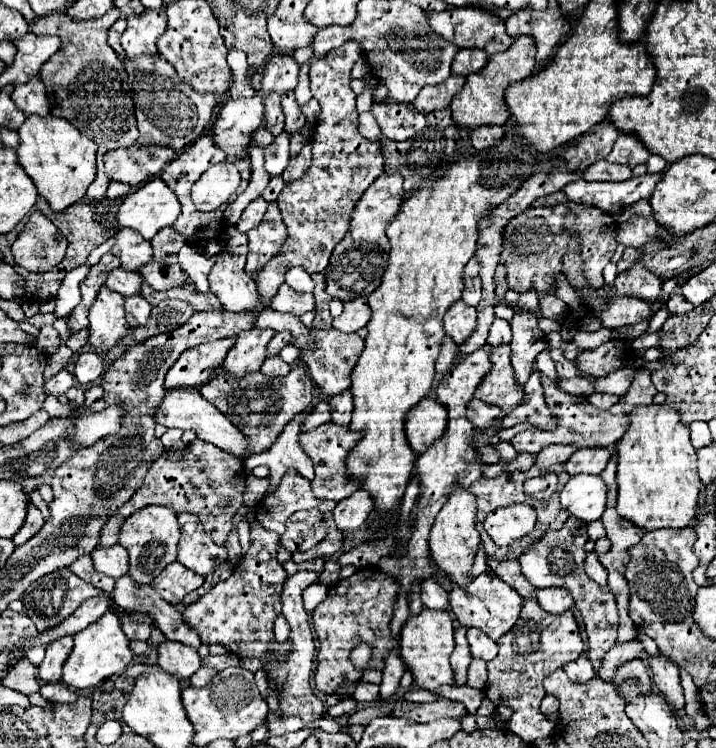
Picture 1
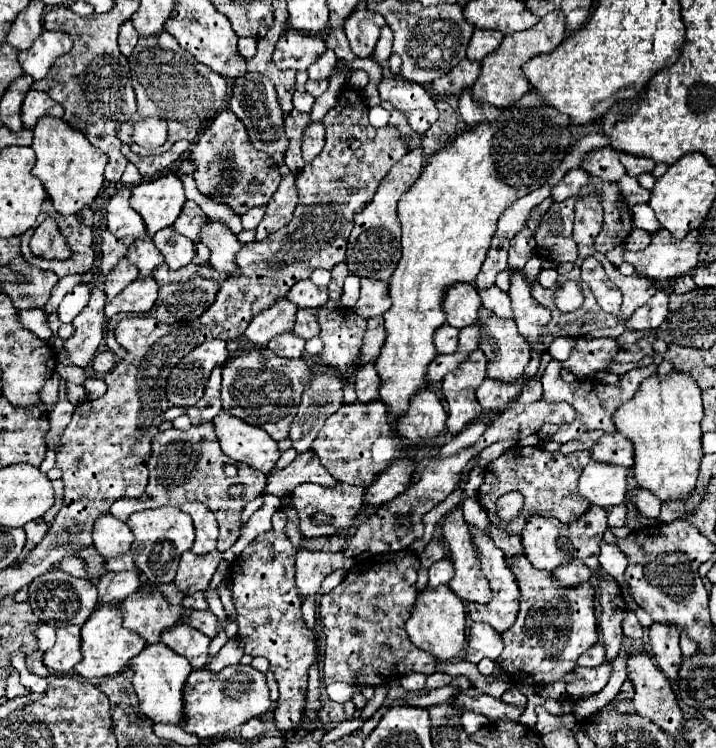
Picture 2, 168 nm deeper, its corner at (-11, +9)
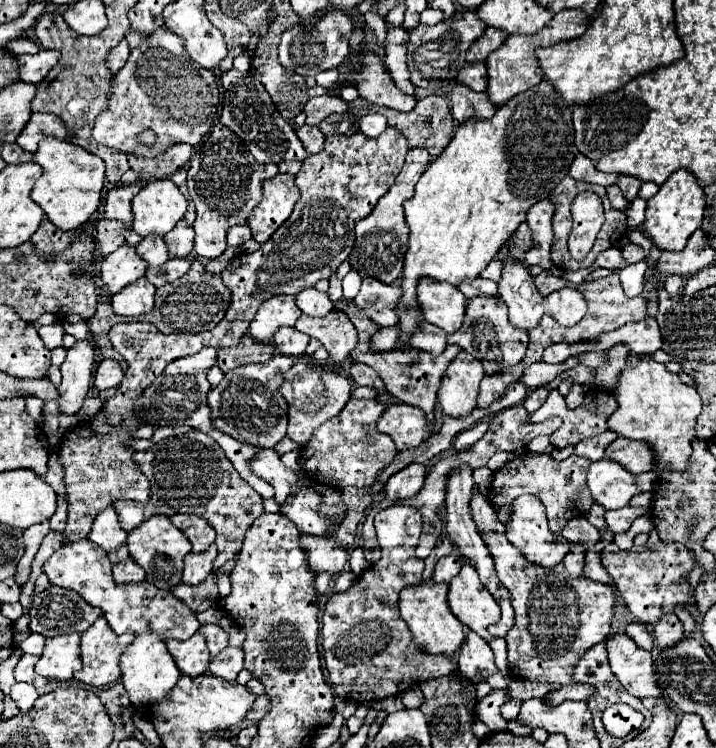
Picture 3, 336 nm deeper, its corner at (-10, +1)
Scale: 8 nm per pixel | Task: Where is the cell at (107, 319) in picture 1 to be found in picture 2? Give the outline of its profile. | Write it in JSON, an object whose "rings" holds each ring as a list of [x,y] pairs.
{"rings":[[[126,257],[114,265],[114,269],[104,277],[104,293],[108,299],[116,297],[126,285],[130,285],[138,277],[136,265],[132,265]]]}

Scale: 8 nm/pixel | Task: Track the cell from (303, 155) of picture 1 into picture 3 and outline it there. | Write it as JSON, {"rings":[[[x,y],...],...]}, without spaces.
{"rings":[[[303,125],[301,129],[297,129],[297,137],[301,139],[307,155],[315,155],[315,153],[323,151],[325,135],[321,133],[321,129],[317,125]]]}

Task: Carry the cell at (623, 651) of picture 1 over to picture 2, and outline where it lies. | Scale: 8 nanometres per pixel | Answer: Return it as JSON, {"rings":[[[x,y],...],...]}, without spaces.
{"rings":[[[608,663],[594,667],[594,669],[576,667],[574,673],[576,673],[574,681],[566,683],[566,693],[570,697],[590,697],[590,695],[598,693],[608,683],[612,667]]]}

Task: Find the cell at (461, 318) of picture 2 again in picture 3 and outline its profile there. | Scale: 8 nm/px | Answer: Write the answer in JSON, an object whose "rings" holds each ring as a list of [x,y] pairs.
{"rings":[[[421,281],[417,285],[417,301],[423,309],[425,321],[441,327],[447,333],[455,333],[465,319],[467,297],[453,285]]]}

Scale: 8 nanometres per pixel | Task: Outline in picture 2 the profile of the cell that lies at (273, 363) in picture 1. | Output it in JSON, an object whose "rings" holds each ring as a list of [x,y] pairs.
{"rings":[[[288,331],[288,333],[280,335],[280,337],[274,337],[274,339],[268,343],[268,349],[274,351],[276,355],[280,355],[280,357],[292,359],[292,357],[302,357],[302,353],[304,353],[304,343],[306,343],[306,341],[304,341],[302,337],[298,337],[298,335],[294,335],[292,331]]]}

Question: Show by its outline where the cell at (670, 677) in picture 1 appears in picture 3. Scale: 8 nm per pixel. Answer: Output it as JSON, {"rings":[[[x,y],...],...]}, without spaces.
{"rings":[[[671,613],[671,617],[661,617],[653,627],[653,637],[659,651],[677,645],[683,639],[683,625],[677,619],[677,615]]]}

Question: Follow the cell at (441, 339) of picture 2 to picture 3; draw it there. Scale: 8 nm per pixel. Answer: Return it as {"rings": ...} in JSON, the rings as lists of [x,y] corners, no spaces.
{"rings":[[[423,321],[419,325],[419,329],[415,331],[415,337],[411,337],[411,345],[419,351],[439,355],[447,347],[447,333],[443,333],[443,329],[439,329],[439,327]]]}

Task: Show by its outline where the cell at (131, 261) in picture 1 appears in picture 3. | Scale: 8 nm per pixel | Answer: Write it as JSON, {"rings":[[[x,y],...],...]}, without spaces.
{"rings":[[[115,185],[105,201],[105,219],[117,219],[123,223],[125,229],[131,229],[133,225],[133,209],[131,201],[139,193],[139,185]]]}

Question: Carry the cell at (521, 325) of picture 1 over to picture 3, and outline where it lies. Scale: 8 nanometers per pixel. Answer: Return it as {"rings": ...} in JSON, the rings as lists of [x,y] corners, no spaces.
{"rings":[[[507,263],[499,281],[499,295],[509,307],[509,321],[521,331],[531,331],[545,315],[543,299],[533,277],[521,263]]]}

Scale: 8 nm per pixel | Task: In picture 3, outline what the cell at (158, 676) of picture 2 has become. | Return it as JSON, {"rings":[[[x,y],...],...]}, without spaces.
{"rings":[[[143,633],[133,641],[133,645],[127,647],[127,653],[123,653],[121,677],[123,677],[123,685],[129,693],[131,703],[137,709],[147,709],[153,703],[163,701],[171,693],[171,689],[177,685],[177,681],[181,677],[181,671],[175,665],[171,653],[167,651],[165,643],[155,633]]]}

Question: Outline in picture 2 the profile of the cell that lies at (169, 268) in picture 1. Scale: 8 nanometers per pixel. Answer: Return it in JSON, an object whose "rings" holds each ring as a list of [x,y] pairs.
{"rings":[[[164,227],[154,235],[154,243],[160,249],[160,253],[164,255],[164,261],[172,267],[172,269],[180,269],[184,265],[188,265],[196,251],[194,251],[194,241],[176,233],[172,227]]]}

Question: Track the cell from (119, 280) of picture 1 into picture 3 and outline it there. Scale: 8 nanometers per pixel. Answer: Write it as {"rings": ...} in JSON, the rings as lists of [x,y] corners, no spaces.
{"rings":[[[145,237],[137,247],[137,255],[147,261],[147,265],[151,267],[159,267],[163,265],[169,257],[167,257],[167,247],[163,243],[163,237]]]}

